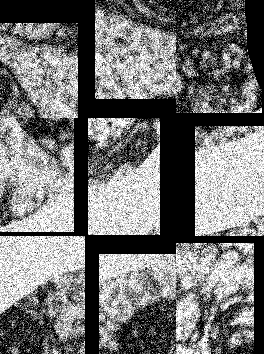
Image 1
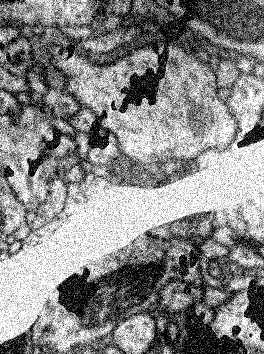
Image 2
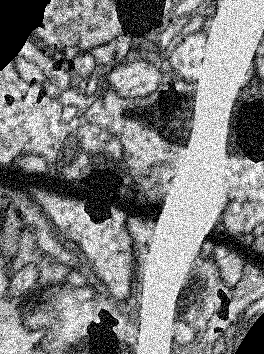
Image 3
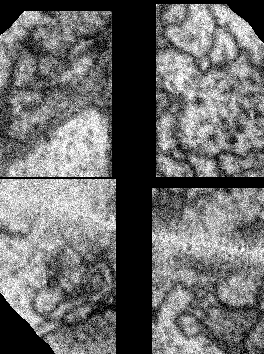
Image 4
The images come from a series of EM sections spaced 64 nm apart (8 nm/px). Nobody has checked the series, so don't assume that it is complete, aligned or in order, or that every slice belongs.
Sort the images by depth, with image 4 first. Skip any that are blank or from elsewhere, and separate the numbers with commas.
4, 2, 3, 1

